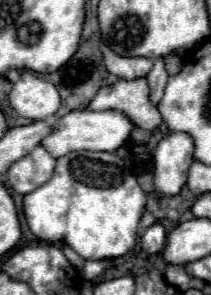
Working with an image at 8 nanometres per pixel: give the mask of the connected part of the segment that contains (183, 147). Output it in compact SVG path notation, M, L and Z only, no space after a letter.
M185 132L167 134L155 150L155 188L167 196L179 194L193 162L193 138Z

